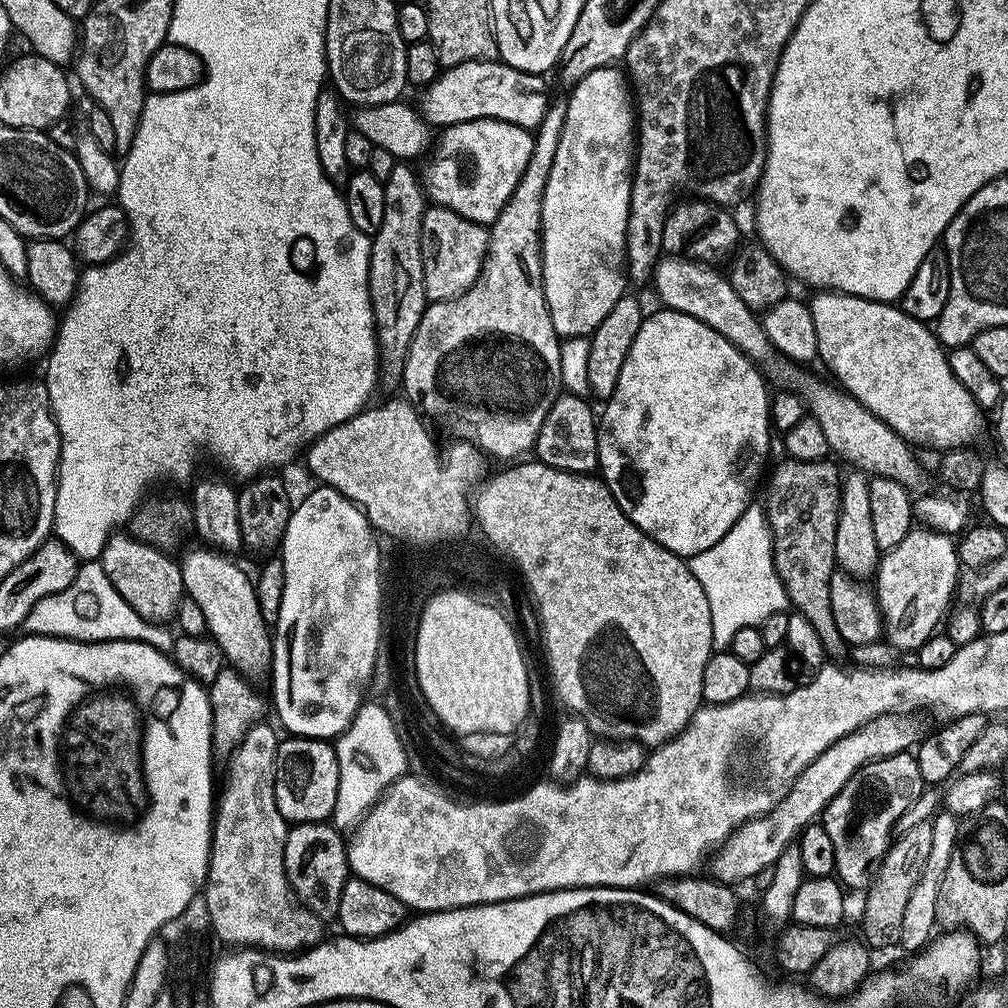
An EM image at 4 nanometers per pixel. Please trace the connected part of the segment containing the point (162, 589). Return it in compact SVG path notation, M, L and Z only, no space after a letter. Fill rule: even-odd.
M117 534L108 539L99 563L106 570L106 578L134 606L139 616L145 616L151 624L171 625L176 619L176 611L186 598L184 591L184 569L176 564L167 552L161 552L148 544L138 541L131 534Z

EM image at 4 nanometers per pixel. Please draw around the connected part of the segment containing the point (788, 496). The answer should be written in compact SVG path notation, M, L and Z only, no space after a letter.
M788 458L785 461L773 474L764 502L771 526L775 569L778 570L789 603L817 631L825 657L844 662L852 650L833 620L829 588L832 577L838 572L836 538L842 506L842 473L830 460L800 463Z

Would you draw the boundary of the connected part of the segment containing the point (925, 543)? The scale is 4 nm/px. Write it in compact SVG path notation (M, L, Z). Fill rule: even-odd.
M927 526L913 527L906 540L881 559L879 571L874 576L874 591L880 602L880 613L884 616L886 640L900 652L919 653L920 648L926 646L926 642L930 642L930 638L941 631L942 623L949 615L952 595L955 592L957 595L958 585L962 580L960 572L962 573L960 553L953 537L934 532Z

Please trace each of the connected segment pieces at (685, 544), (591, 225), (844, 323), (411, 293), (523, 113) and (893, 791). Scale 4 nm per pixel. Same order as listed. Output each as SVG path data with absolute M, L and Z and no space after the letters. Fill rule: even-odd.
M660 310L660 313L658 313L658 314L657 314L657 316L652 316L652 315L649 315L649 316L648 316L648 317L647 317L647 319L645 319L645 321L644 321L644 325L643 325L643 326L642 326L642 330L638 330L638 339L637 339L637 340L635 340L635 342L634 342L634 346L633 346L633 347L632 347L632 348L631 348L631 350L630 350L630 358L626 358L626 366L622 366L622 378L618 378L618 390L617 390L617 391L616 391L616 393L615 393L615 394L613 394L613 396L612 396L612 399L611 399L611 400L609 400L609 401L607 401L607 404L606 404L606 407L605 407L605 408L608 408L608 409L606 409L606 410L605 410L605 412L604 412L604 416L603 416L603 412L602 412L602 419L601 419L601 420L600 420L600 421L599 421L599 424L598 424L598 427L599 427L599 429L600 429L600 466L599 466L599 471L600 471L600 472L601 472L601 473L602 473L602 479L603 479L603 481L604 481L604 483L605 483L605 484L607 484L607 486L608 486L608 488L609 488L609 490L610 490L610 491L611 491L611 492L612 492L612 493L613 493L613 494L614 494L614 498L615 498L615 499L616 499L616 501L617 501L617 502L618 502L618 506L622 506L622 510L623 510L623 511L624 511L624 513L625 513L625 514L626 514L626 518L630 518L630 522L634 522L634 526L638 526L638 530L642 530L642 531L643 531L643 532L644 532L644 533L646 533L646 534L647 534L647 535L648 535L648 537L650 537L650 539L651 539L651 540L653 540L653 541L654 541L654 542L658 542L658 543L659 543L659 544L660 544L660 545L661 545L661 546L662 546L662 547L664 547L664 548L665 548L665 549L666 549L666 550L670 550L670 551L671 551L671 552L673 552L673 554L675 554L675 555L676 555L676 556L682 556L682 557L685 557L685 558L691 558L691 557L694 557L694 556L697 556L697 555L698 555L698 554L702 554L702 553L703 553L703 552L705 552L705 551L706 551L706 550L710 550L710 549L711 549L711 548L713 548L713 547L714 547L714 546L718 546L718 542L722 542L722 538L726 538L726 534L730 534L730 530L734 530L734 526L735 526L735 525L736 525L736 523L737 523L737 522L739 522L739 520L740 520L740 519L741 519L741 518L742 518L742 514L746 514L746 510L747 510L747 509L748 509L748 508L751 508L751 507L753 507L753 504L754 504L754 500L752 500L752 495L754 495L754 494L755 494L755 492L756 492L756 483L758 483L758 482L759 482L759 480L760 480L760 475L762 475L762 474L763 474L763 472L764 472L764 463L766 463L766 462L767 462L767 460L768 460L768 451L770 451L770 450L771 450L771 448L772 448L772 436L773 436L773 437L774 437L774 429L773 429L773 427L772 427L772 396L771 396L771 395L770 395L770 391L769 391L769 392L768 392L768 387L770 387L770 384L769 384L769 381L768 381L768 380L767 380L767 379L766 379L766 376L765 376L765 373L764 373L764 372L763 372L763 371L761 371L761 369L760 369L760 368L759 368L759 367L758 367L758 366L757 366L757 364L755 364L755 363L754 363L754 361L753 361L753 360L752 360L752 359L750 359L750 357L749 357L749 356L744 356L744 355L743 355L743 353L741 353L741 352L740 352L740 351L739 351L739 350L738 350L738 349L736 349L736 348L735 348L735 347L734 347L734 345L732 345L732 344L731 344L731 342L730 342L730 341L727 341L727 340L726 340L726 338L724 338L724 337L723 337L723 336L722 336L722 334L718 334L718 333L716 333L716 332L715 332L715 331L714 331L714 330L712 330L712 329L711 329L711 328L710 328L710 326L708 326L708 325L704 325L704 324L703 324L703 323L702 323L702 322L700 322L700 321L696 321L696 320L695 320L695 319L694 319L694 318L692 318L692 317L688 317L688 316L687 316L687 315L686 315L686 314L684 314L684 313L678 313L678 312L673 312L673 311L669 311L669 310Z
M619 67L602 68L594 70L586 79L581 80L579 84L571 89L569 99L569 116L566 118L565 129L562 130L562 146L558 146L558 158L554 158L554 170L550 174L550 182L546 186L546 194L544 195L544 293L546 294L546 302L550 306L550 314L554 318L554 330L564 340L578 340L581 338L590 338L598 330L598 326L602 326L602 322L606 322L606 318L610 318L610 310L614 310L614 306L618 306L618 302L623 300L629 291L630 277L626 267L628 259L628 223L630 222L630 210L632 209L632 182L634 179L634 133L638 128L638 120L634 115L634 96L630 91L630 81Z
M827 290L813 296L816 297L810 300L810 307L820 343L819 359L840 379L838 384L843 391L879 420L886 422L886 426L893 428L912 446L925 444L928 448L951 450L975 445L972 443L980 436L985 413L978 402L974 402L970 390L954 378L948 352L929 325L907 316L903 307L879 304L877 300L863 300Z
M398 164L385 181L384 222L372 240L371 304L380 344L380 386L383 391L392 392L388 394L397 393L403 385L406 358L430 303L425 294L422 258L422 222L428 209L428 199L419 175L416 176L411 168L408 164Z
M496 60L466 62L437 76L423 93L424 101L418 104L418 108L425 122L436 130L475 120L501 120L519 128L536 130L550 107L546 81L544 76L526 74Z
M899 752L896 756L872 760L824 811L822 823L830 842L834 842L836 876L845 889L863 893L871 885L873 869L888 855L894 843L896 823L926 789L922 770L915 755Z

